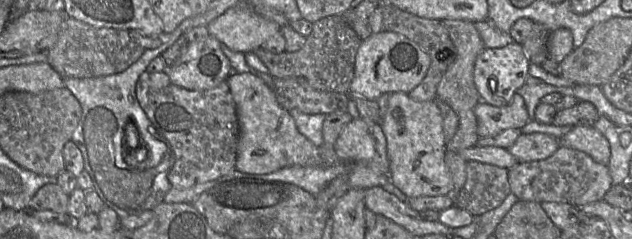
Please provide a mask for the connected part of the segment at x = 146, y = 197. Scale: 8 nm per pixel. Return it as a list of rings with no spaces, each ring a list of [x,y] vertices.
[[[165,41],[158,48],[146,49],[135,63],[118,74],[91,78],[63,78],[64,86],[76,97],[82,108],[79,123],[71,140],[83,155],[84,170],[89,173],[95,191],[120,218],[153,210],[164,202],[165,195],[172,188],[168,180],[168,173],[174,164],[171,147],[155,129],[136,97],[139,76],[146,71],[153,59],[170,47],[169,45],[170,42]]]

